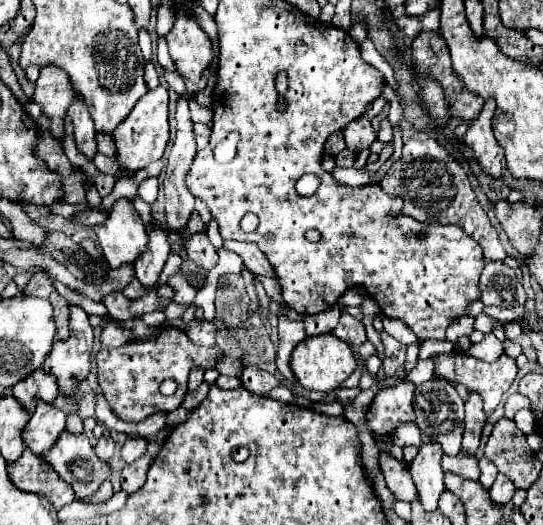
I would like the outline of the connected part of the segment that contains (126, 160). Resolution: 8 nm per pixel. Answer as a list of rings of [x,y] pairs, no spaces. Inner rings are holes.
[[[160,85],[156,89],[150,89],[144,97],[140,97],[140,101],[132,109],[132,113],[128,113],[128,117],[114,129],[112,139],[116,145],[116,159],[122,167],[126,167],[132,173],[138,169],[144,169],[146,165],[150,165],[152,161],[158,161],[162,157],[168,137],[170,137],[168,91]]]

